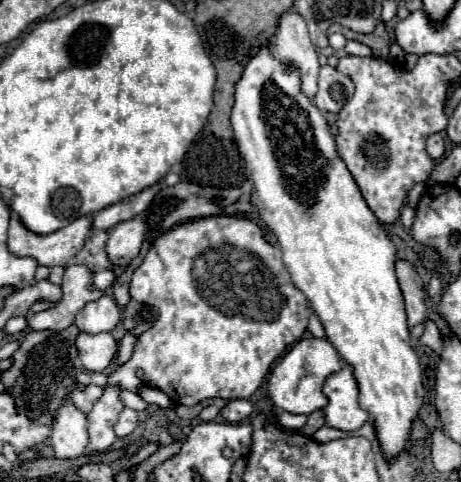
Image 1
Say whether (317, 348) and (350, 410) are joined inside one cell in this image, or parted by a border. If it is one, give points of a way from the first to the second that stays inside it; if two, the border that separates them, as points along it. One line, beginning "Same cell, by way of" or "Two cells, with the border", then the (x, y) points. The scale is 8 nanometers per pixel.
Two cells, with the border (323, 409), (329, 403), (329, 398), (323, 392), (323, 386), (325, 386), (329, 376), (341, 370), (343, 364)

